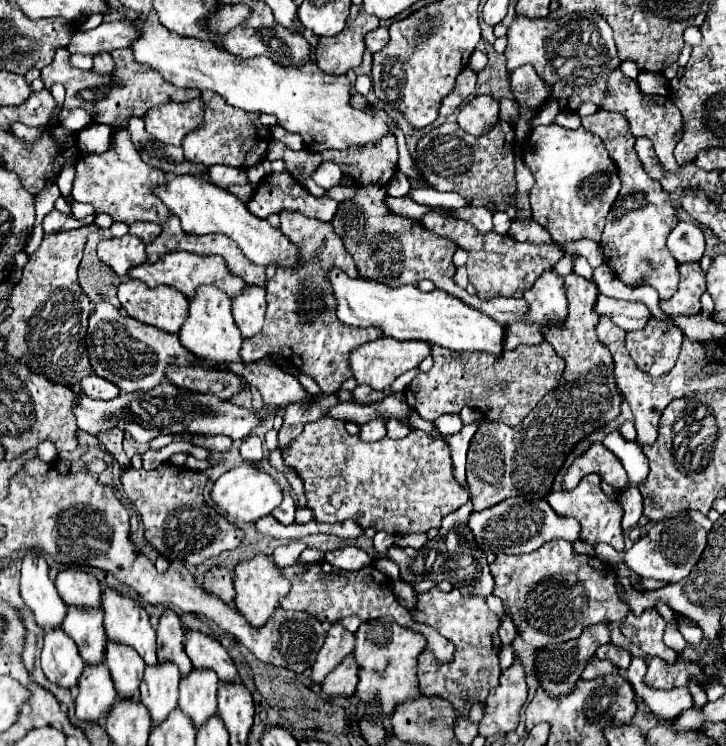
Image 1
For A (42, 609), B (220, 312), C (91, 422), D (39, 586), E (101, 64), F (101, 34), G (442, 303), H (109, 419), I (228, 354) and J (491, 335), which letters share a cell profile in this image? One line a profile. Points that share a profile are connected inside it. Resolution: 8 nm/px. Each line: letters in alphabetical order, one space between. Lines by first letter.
A D
B I
C H
E
F
G J

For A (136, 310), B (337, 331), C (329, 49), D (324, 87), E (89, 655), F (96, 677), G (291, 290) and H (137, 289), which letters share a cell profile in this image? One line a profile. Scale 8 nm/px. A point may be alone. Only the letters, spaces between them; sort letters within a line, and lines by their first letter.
A H
B G
C
D
E
F

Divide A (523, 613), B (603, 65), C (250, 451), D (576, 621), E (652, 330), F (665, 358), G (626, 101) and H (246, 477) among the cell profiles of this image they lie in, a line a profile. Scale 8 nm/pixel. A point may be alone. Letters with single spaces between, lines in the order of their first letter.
A D
B
C
E F
G
H

